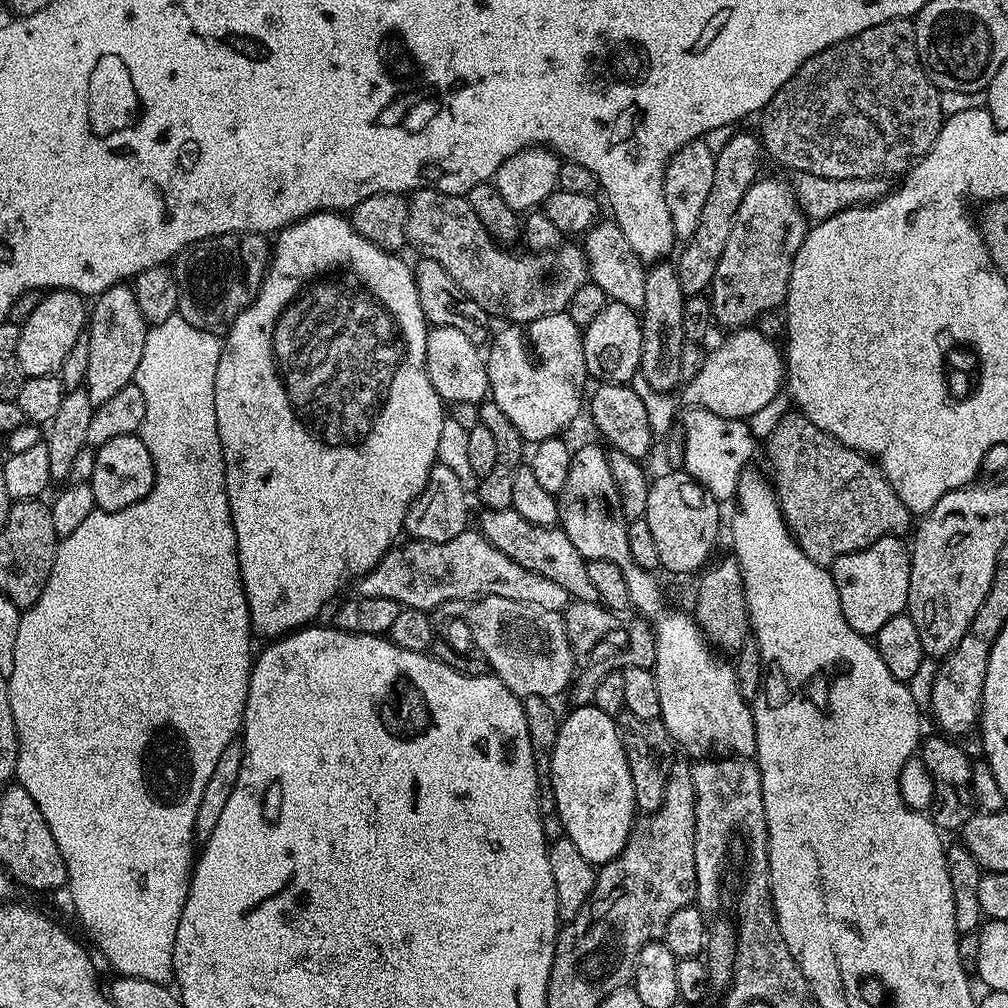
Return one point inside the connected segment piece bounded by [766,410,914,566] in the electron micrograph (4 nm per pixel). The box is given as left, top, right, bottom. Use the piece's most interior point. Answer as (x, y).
(836, 501)

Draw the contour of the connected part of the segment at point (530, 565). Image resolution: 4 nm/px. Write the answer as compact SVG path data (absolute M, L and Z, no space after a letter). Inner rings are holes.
M512 507L502 510L489 508L481 513L478 531L498 550L502 550L506 558L518 562L518 566L526 566L526 570L542 578L550 578L550 582L558 582L558 586L562 586L562 590L566 590L572 600L597 602L594 585L590 583L588 561L582 554L578 554L578 546L570 542L563 528L534 526L534 522L526 522L526 518L522 518L522 514L518 514Z

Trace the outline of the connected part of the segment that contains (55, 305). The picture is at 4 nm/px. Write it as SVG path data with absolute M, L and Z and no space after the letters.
M65 288L49 291L40 298L33 306L32 313L20 324L15 358L20 363L25 377L59 373L62 362L66 362L66 354L74 350L74 342L78 342L78 338L85 335L86 321L90 315L85 297Z

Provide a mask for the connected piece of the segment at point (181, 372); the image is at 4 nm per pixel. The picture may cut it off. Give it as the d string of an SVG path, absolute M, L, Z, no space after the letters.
M178 314L166 318L166 322L149 327L146 334L146 346L142 350L142 362L138 362L134 383L138 386L138 390L142 390L142 394L148 398L148 418L142 422L138 435L142 443L148 445L152 455L152 464L156 468L154 486L150 490L150 494L146 494L146 498L134 502L134 506L126 506L114 514L94 514L90 518L84 519L78 526L78 530L74 530L74 534L70 534L57 543L54 566L50 570L50 578L42 590L42 598L38 598L38 602L34 602L34 606L25 608L20 613L18 639L14 646L14 670L6 677L10 710L14 714L16 737L20 740L15 779L18 781L19 787L24 788L30 794L30 798L34 798L34 802L38 802L38 810L42 810L42 818L46 818L46 826L50 826L50 834L54 834L54 842L58 842L58 850L62 850L62 858L66 862L66 874L68 875L66 892L72 895L72 908L76 911L77 918L88 927L89 934L96 939L101 954L112 963L113 973L142 978L146 982L154 982L155 984L168 984L174 976L172 971L174 938L178 934L178 922L182 914L182 906L188 897L188 885L194 867L194 848L192 852L192 844L194 845L196 834L194 816L198 814L198 802L202 802L202 790L206 790L206 782L210 782L210 778L214 774L214 766L217 764L218 758L222 758L222 750L226 750L228 743L237 739L238 733L241 731L244 723L244 707L248 697L248 683L254 663L252 619L248 613L248 603L240 577L240 563L236 553L236 531L232 525L232 515L230 514L226 482L224 481L224 455L218 438L218 418L214 414L214 378L218 374L221 347L222 340L217 333L198 330L198 326L190 326L190 322L186 322Z

